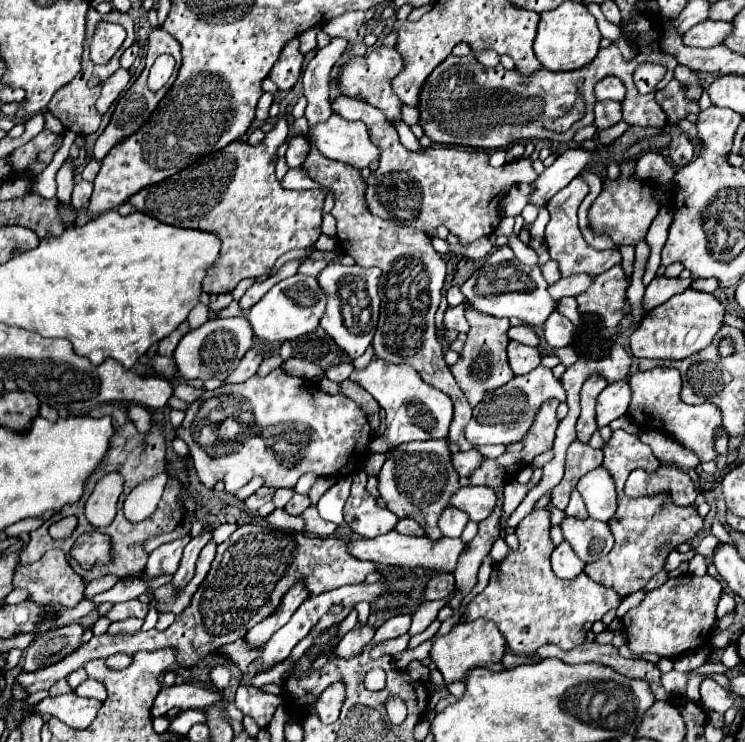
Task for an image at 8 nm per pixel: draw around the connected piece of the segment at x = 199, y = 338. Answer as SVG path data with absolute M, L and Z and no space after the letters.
M244 316L240 318L216 318L208 320L204 326L190 330L178 344L174 352L174 360L182 378L218 378L224 380L246 354L246 350L254 344L254 332L250 332L250 324Z

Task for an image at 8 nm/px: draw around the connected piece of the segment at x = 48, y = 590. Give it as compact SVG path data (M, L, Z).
M50 550L46 552L46 556L42 556L42 560L30 564L30 566L22 566L16 568L14 572L14 580L12 580L14 588L24 588L28 592L28 600L34 600L36 604L42 606L64 606L64 608L74 608L82 598L84 598L84 580L70 568L66 554L58 552L58 550Z

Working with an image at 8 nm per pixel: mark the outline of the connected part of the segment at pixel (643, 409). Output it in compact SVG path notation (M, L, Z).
M652 368L646 372L634 372L630 376L632 388L632 402L628 408L628 416L634 420L636 426L658 430L666 436L674 436L678 444L692 450L700 464L716 460L720 454L716 452L716 438L718 430L722 428L722 412L714 408L714 404L684 404L680 398L680 372L676 368Z

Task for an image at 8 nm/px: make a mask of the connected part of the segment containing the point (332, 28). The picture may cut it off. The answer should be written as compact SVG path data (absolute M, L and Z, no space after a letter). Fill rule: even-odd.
M344 12L338 18L332 18L322 28L330 36L344 36L346 40L354 40L360 30L360 20L364 20L364 12Z

